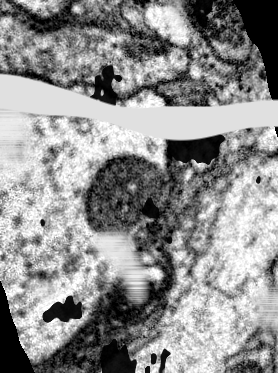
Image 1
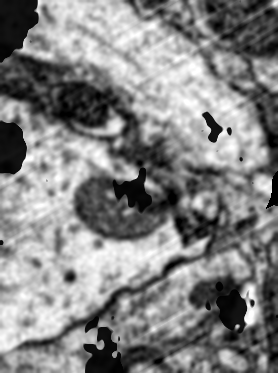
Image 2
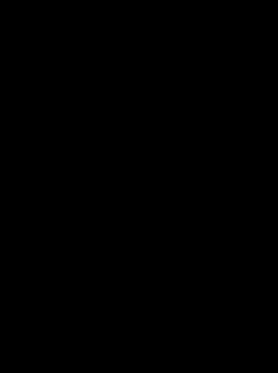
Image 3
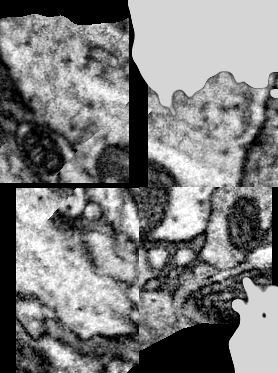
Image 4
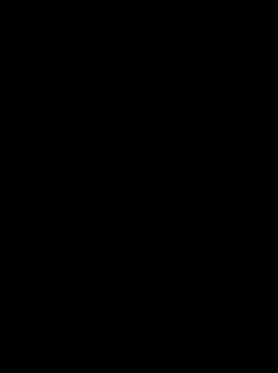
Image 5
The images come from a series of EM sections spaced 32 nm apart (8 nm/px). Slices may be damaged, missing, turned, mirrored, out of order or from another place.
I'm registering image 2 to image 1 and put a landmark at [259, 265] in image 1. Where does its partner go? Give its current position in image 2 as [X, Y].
[207, 83]

